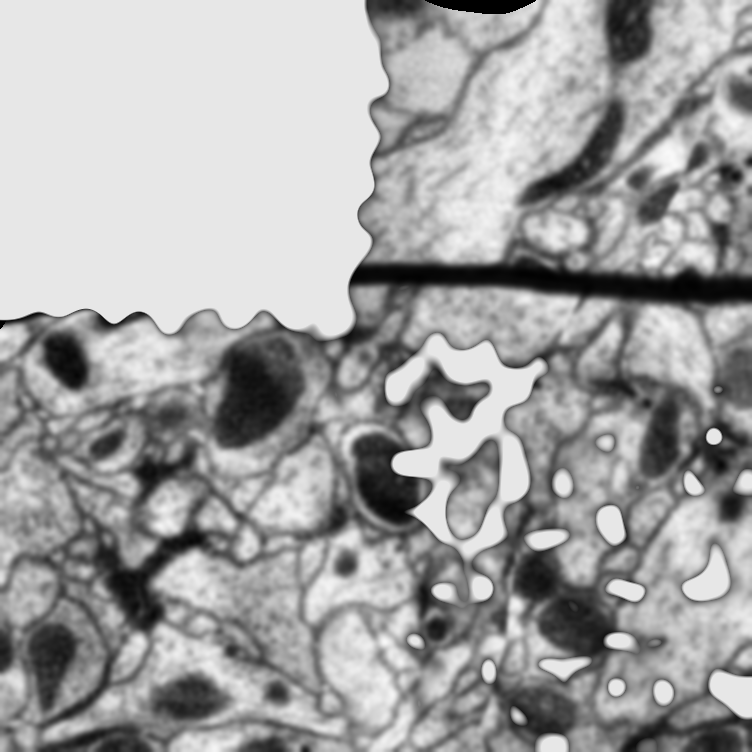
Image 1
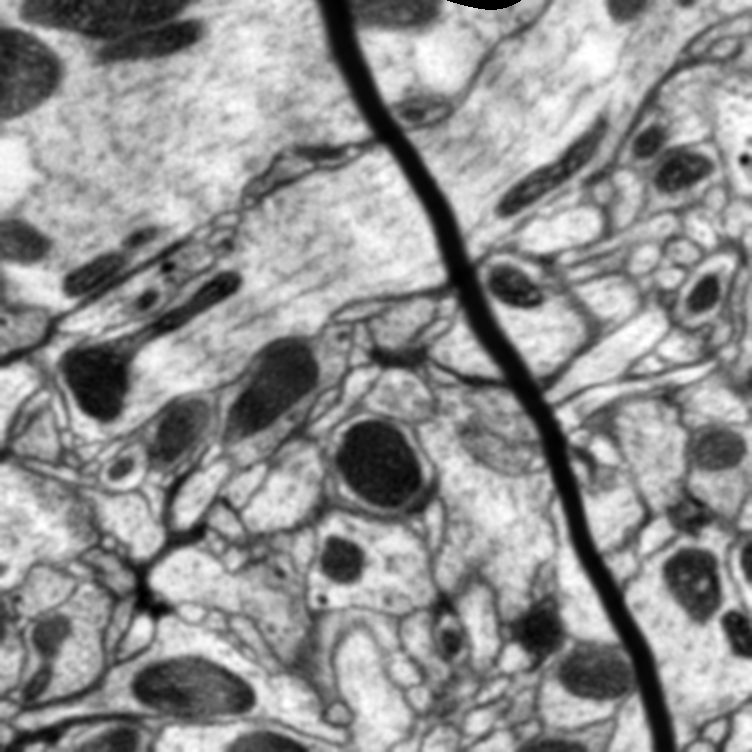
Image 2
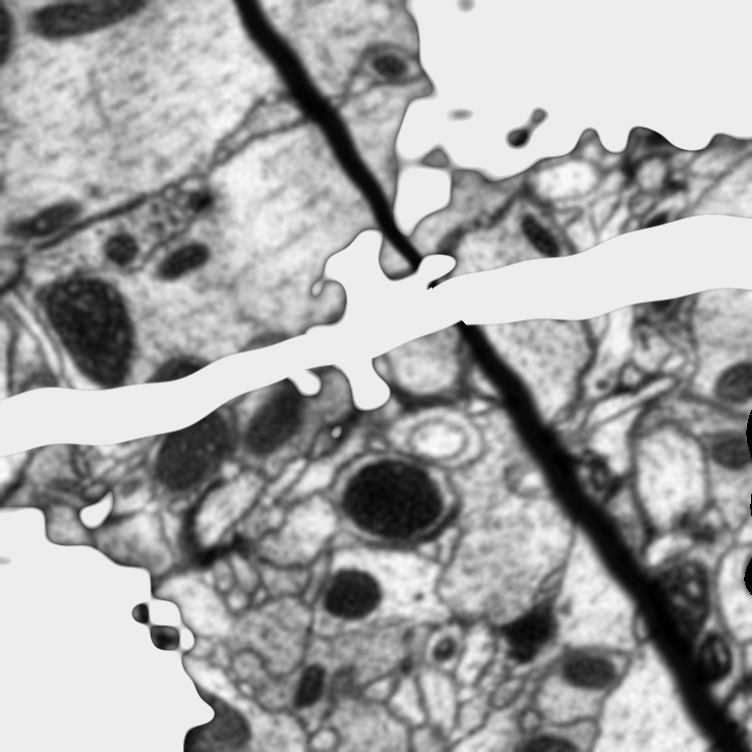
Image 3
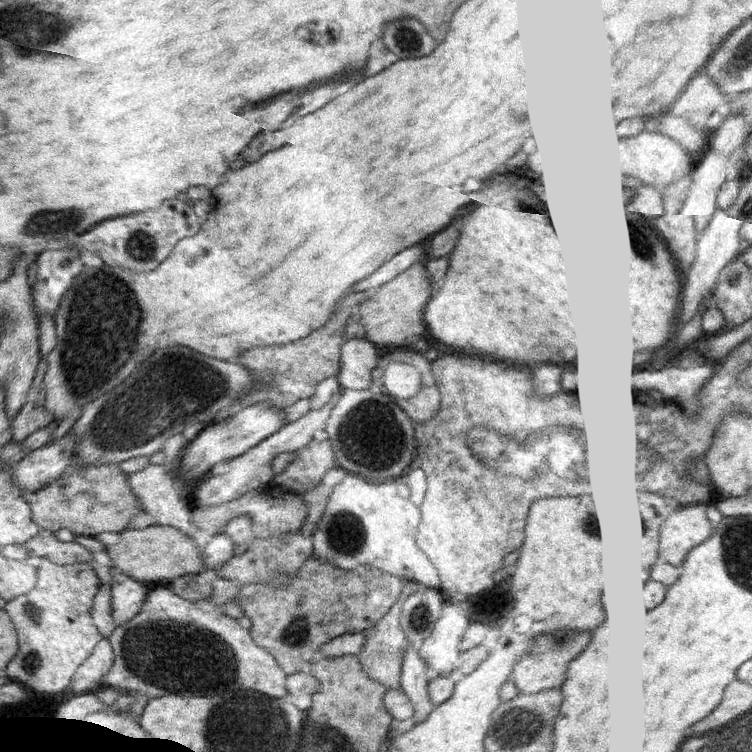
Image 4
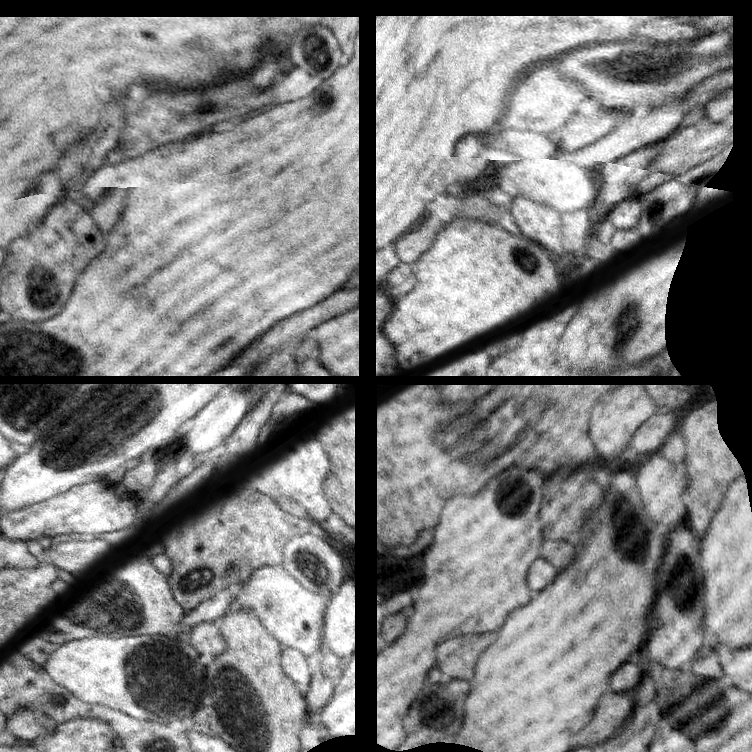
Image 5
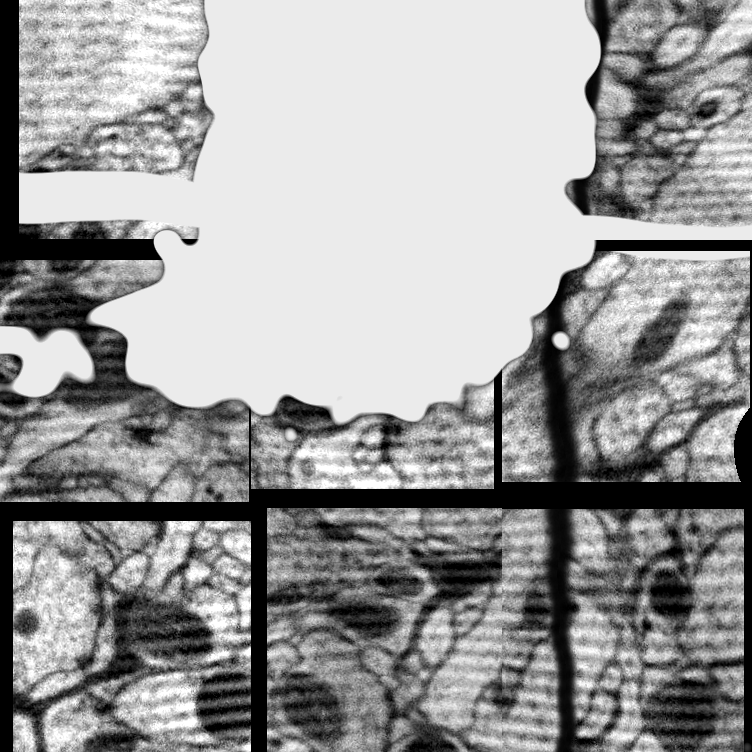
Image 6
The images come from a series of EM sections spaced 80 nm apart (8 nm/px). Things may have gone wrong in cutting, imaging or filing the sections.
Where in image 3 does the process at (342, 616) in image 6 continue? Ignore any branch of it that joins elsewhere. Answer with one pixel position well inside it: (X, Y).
(405, 700)

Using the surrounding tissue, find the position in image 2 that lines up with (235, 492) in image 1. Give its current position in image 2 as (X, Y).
(232, 487)

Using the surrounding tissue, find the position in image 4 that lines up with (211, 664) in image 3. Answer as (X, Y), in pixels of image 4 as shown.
(202, 600)

